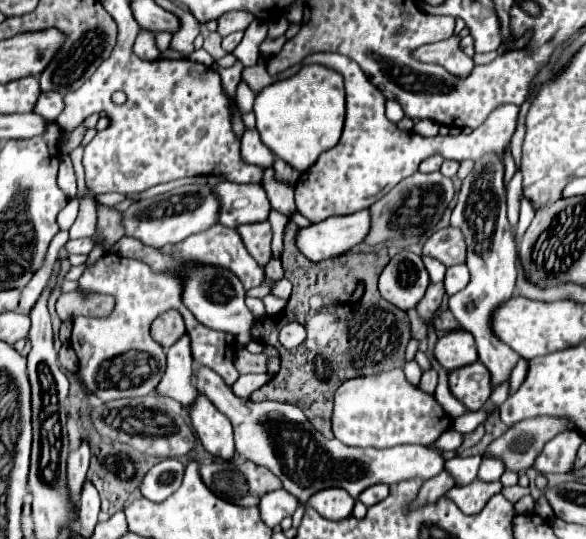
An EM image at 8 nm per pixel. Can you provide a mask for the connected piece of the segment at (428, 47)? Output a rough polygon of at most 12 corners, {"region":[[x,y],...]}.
{"region":[[460,36],[420,46],[418,62],[444,66],[456,76],[474,68],[460,48]]}

